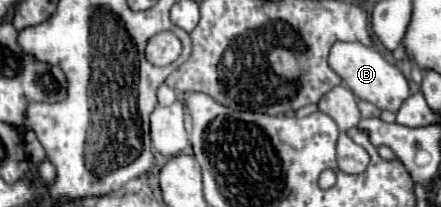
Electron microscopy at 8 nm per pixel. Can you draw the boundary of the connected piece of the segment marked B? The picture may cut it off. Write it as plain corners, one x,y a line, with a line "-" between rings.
336,42
330,48
328,64
358,98
372,102
380,110
396,112
400,104
410,96
410,88
402,72
394,64
386,62
374,48
364,46
360,42

